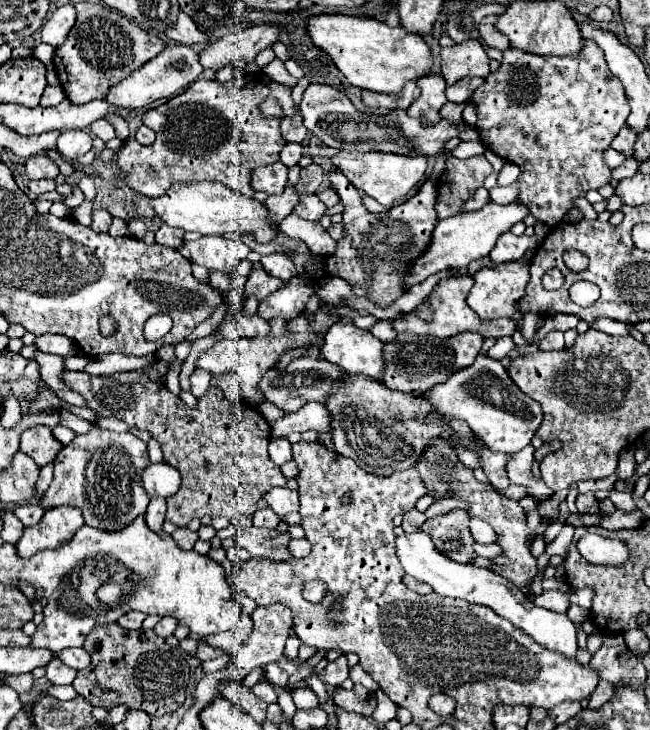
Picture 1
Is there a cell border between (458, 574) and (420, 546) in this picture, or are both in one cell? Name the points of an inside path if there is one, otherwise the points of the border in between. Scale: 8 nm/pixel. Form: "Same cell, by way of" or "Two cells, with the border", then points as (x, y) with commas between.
Same cell, by way of (438, 567)

